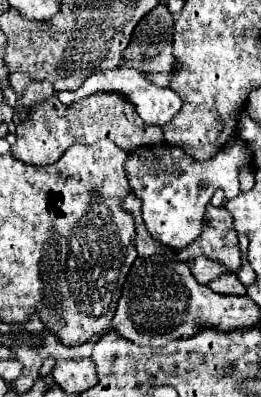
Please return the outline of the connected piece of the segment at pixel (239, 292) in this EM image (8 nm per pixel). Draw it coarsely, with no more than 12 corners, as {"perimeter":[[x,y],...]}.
{"perimeter":[[231,272],[207,286],[217,294],[245,296],[245,286]]}

